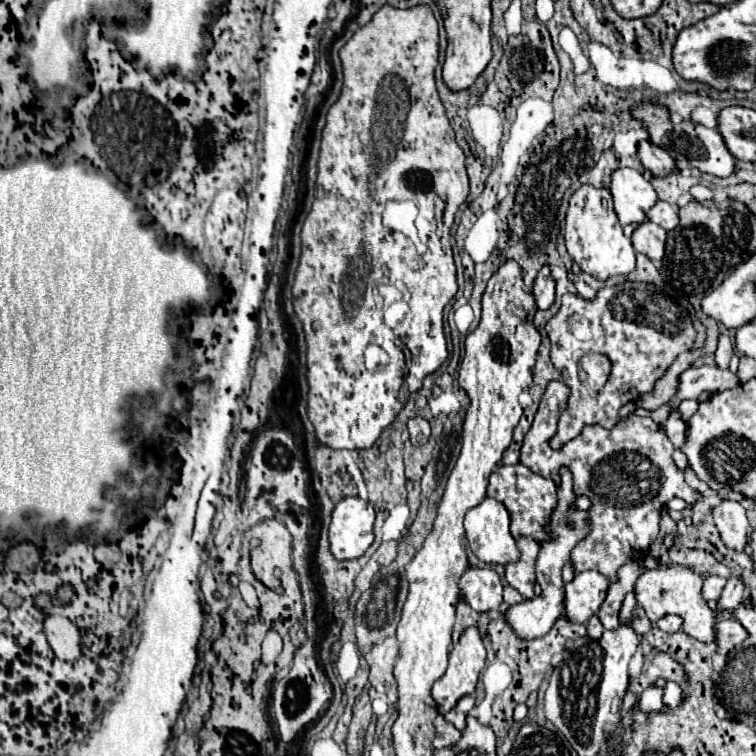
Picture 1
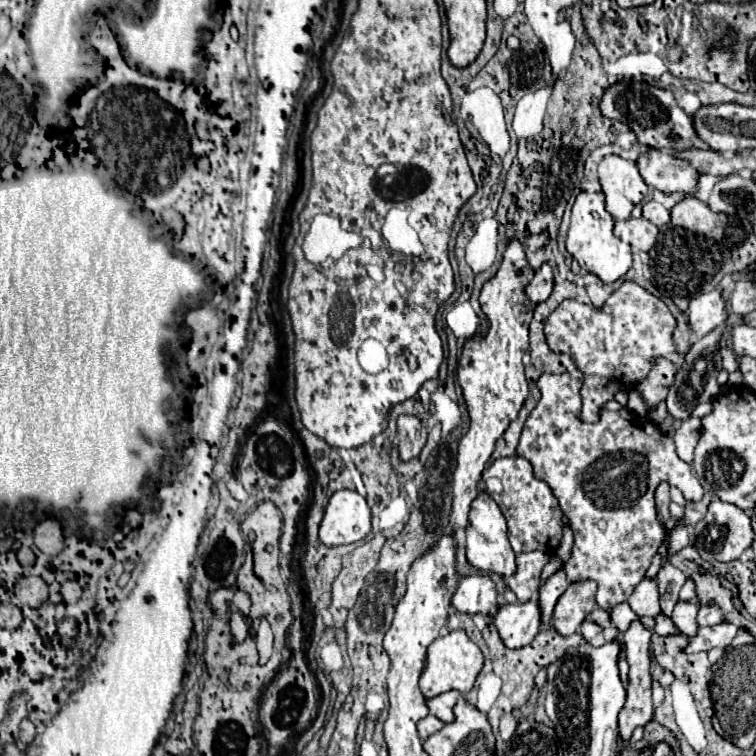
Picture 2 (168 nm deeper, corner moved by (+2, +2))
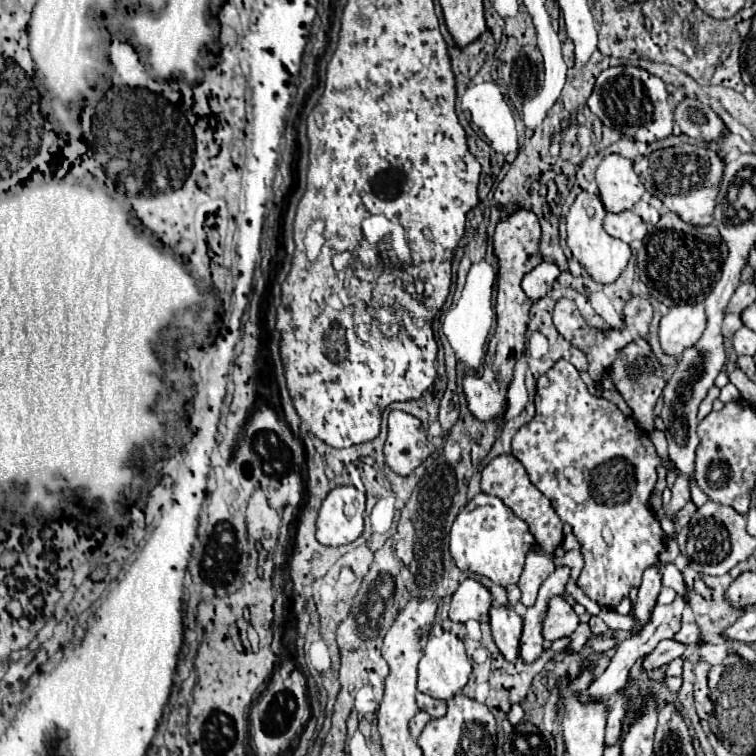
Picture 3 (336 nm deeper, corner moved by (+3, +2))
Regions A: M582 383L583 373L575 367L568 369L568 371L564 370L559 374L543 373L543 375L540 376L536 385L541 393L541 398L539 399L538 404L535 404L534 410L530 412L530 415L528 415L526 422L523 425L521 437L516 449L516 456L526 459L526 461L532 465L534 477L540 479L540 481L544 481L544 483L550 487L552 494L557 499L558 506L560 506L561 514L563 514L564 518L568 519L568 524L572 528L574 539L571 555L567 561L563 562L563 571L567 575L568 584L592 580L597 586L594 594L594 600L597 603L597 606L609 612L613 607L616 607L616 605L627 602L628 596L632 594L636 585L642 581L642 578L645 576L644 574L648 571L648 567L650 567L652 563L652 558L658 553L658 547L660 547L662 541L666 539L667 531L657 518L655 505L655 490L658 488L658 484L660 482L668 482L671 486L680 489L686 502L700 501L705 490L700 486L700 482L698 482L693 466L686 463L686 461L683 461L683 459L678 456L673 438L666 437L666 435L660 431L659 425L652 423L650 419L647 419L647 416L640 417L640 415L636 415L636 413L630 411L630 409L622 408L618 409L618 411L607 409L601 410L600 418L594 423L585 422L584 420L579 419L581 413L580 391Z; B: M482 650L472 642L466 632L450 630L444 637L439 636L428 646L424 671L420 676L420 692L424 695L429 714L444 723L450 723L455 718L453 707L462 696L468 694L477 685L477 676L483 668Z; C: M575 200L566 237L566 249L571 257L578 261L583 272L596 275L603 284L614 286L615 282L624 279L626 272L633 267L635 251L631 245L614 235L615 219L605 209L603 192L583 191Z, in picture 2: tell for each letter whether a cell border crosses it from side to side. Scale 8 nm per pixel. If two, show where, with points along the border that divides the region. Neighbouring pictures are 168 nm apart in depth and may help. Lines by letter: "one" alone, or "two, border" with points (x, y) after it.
A: one
B: two, border (462, 695), (457, 690), (450, 689), (427, 699)
C: one

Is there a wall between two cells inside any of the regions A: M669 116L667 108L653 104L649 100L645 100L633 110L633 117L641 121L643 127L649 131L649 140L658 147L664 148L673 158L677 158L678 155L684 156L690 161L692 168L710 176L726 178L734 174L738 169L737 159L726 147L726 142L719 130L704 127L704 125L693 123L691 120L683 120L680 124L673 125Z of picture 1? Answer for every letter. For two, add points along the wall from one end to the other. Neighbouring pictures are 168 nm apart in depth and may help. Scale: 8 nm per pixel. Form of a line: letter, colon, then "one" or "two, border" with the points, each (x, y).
A: one

